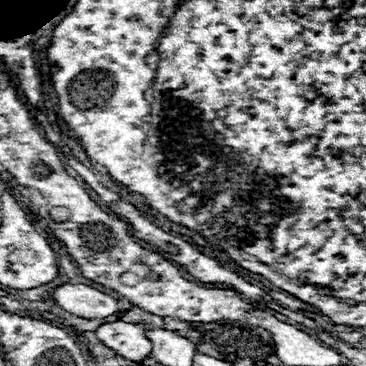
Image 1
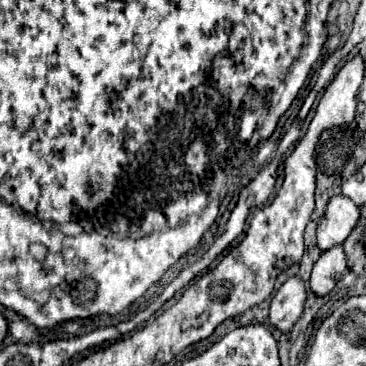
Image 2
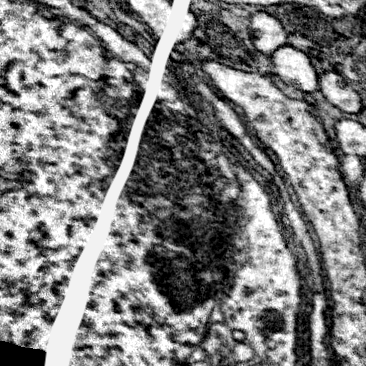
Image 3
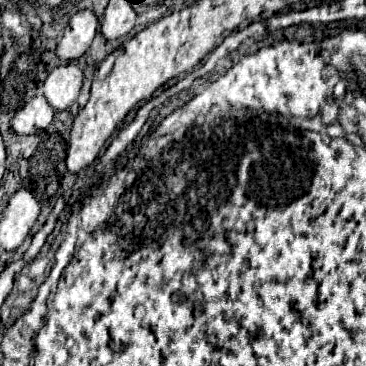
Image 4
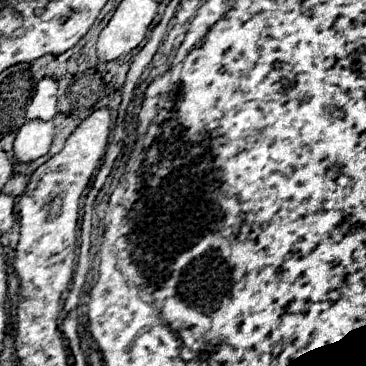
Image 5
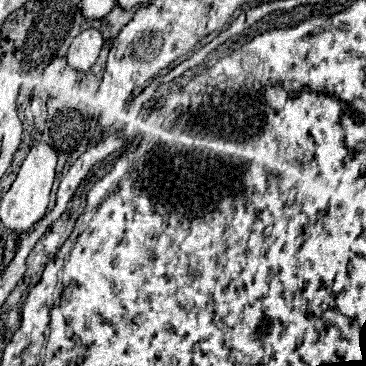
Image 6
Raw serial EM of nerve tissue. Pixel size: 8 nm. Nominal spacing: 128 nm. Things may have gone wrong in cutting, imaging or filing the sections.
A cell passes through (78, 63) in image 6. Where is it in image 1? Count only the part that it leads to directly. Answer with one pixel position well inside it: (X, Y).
(172, 349)

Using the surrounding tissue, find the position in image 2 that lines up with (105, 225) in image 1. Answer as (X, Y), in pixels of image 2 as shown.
(222, 262)

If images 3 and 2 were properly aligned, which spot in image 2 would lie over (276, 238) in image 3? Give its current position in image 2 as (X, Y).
(159, 279)

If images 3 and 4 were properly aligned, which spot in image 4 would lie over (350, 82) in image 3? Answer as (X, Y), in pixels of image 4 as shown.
(53, 47)

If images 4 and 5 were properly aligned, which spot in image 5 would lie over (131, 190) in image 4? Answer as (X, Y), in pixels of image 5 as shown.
(165, 134)

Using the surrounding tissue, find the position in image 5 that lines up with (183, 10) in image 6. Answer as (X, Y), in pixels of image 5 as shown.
(31, 264)

